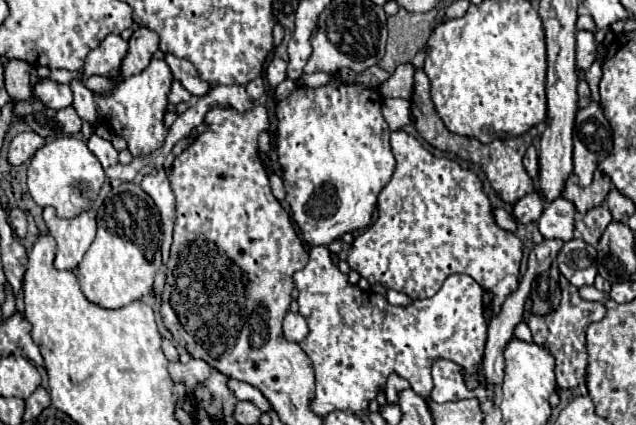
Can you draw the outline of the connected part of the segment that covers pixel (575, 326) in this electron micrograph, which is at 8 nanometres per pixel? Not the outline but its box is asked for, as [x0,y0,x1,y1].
[527,285,605,391]

